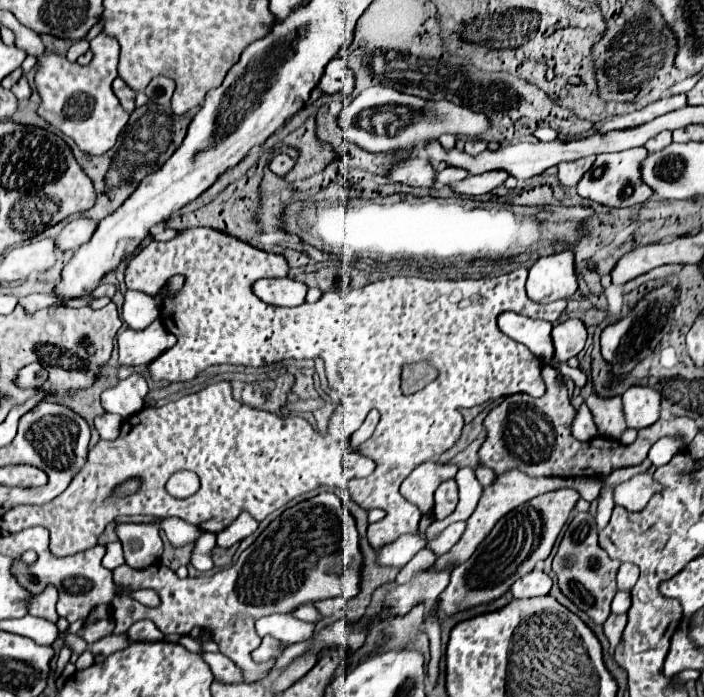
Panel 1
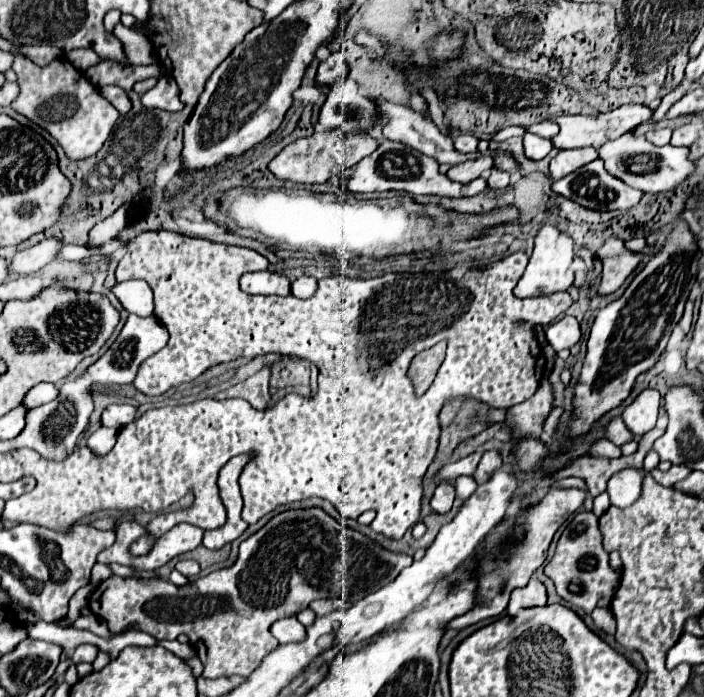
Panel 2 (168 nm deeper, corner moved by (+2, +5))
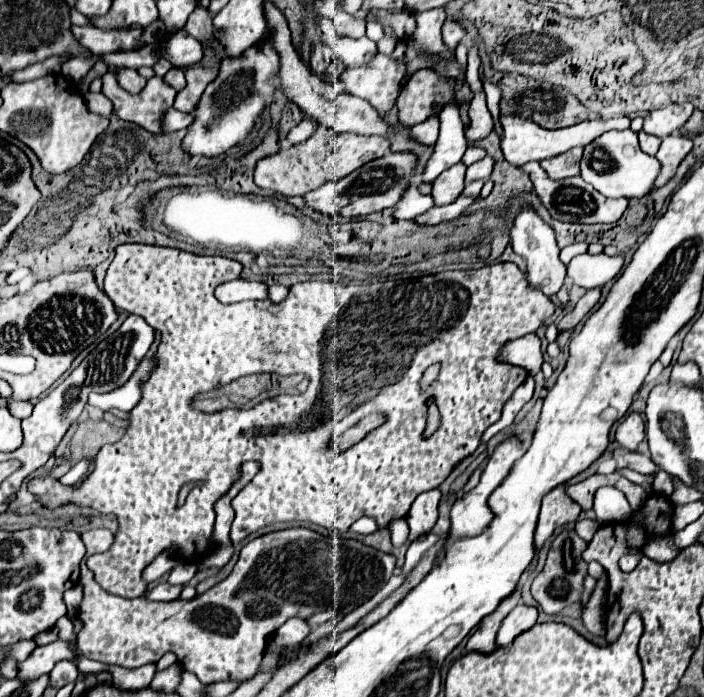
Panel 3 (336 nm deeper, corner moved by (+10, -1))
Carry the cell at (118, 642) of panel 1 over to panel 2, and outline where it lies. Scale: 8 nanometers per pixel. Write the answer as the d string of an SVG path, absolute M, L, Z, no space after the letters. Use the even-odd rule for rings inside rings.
M82 644L74 650L72 660L74 660L74 664L76 662L94 662L96 656L98 656L98 648L94 644Z

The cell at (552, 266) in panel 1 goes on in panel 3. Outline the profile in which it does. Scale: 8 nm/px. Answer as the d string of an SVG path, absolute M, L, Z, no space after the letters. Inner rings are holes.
M522 204L518 216L514 218L514 226L510 230L510 244L514 248L516 254L524 256L526 264L528 264L528 282L536 288L540 288L546 296L554 296L566 278L566 266L560 262L558 254L560 248L556 244L554 238L554 230L536 214L536 210L530 204Z

